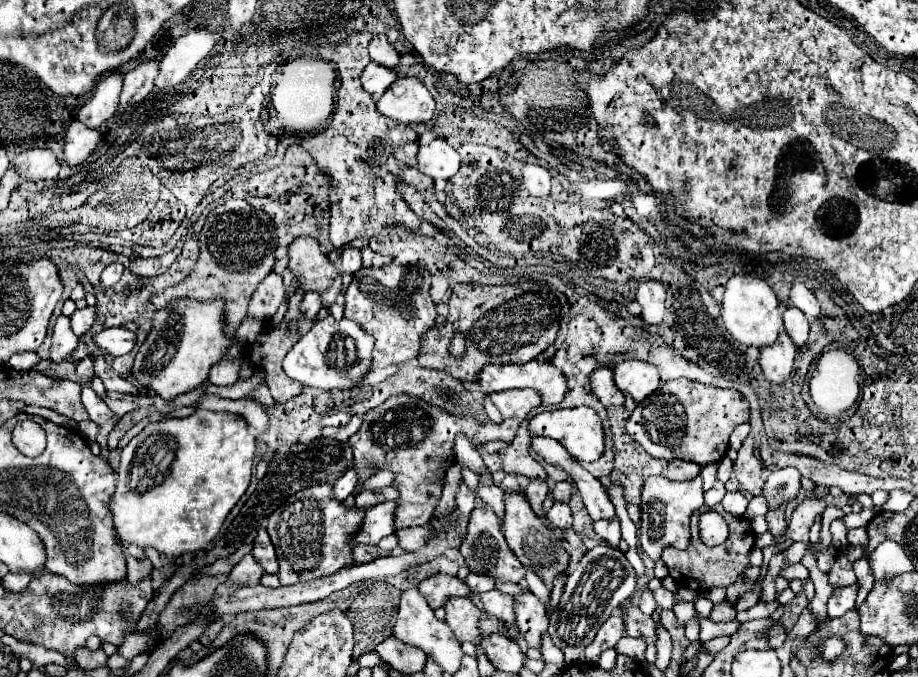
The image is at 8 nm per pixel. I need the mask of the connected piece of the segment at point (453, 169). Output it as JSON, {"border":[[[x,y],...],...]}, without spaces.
{"border":[[[434,138],[428,146],[420,146],[418,168],[432,180],[450,180],[460,168],[460,154],[444,138]]]}

